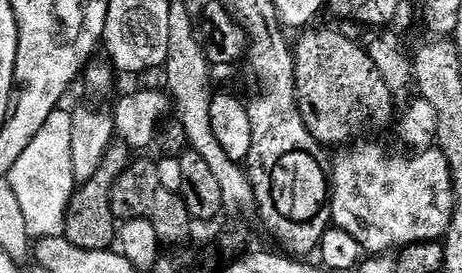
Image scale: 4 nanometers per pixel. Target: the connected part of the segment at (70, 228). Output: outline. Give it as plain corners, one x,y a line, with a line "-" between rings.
116,140
111,143
92,179
76,188
68,207
64,235
74,247
82,248
84,251
104,251
115,245
118,238
118,222
111,210
112,188
130,166
131,161
130,147

